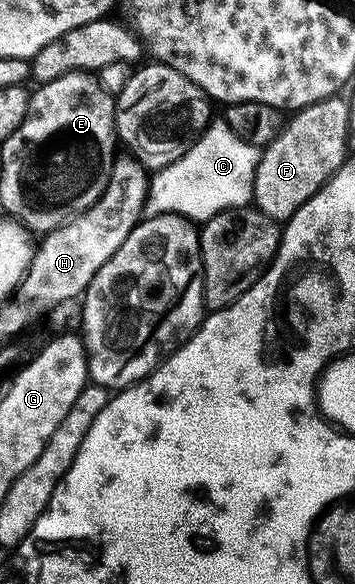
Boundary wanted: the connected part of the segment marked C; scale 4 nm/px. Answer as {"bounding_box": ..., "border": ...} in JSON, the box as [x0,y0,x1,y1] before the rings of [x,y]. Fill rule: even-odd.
{"bounding_box":[145,121,259,224],"border":[[[213,121],[183,156],[151,175],[145,211],[149,215],[180,214],[203,224],[223,210],[247,207],[254,198],[252,181],[259,162],[257,147],[240,138],[226,121]]]}

